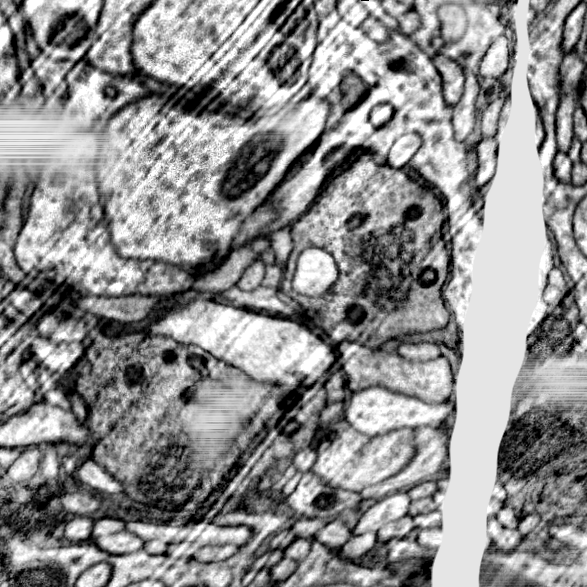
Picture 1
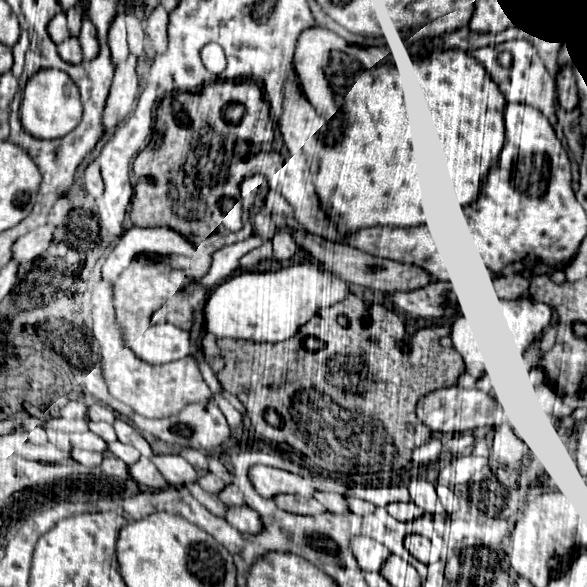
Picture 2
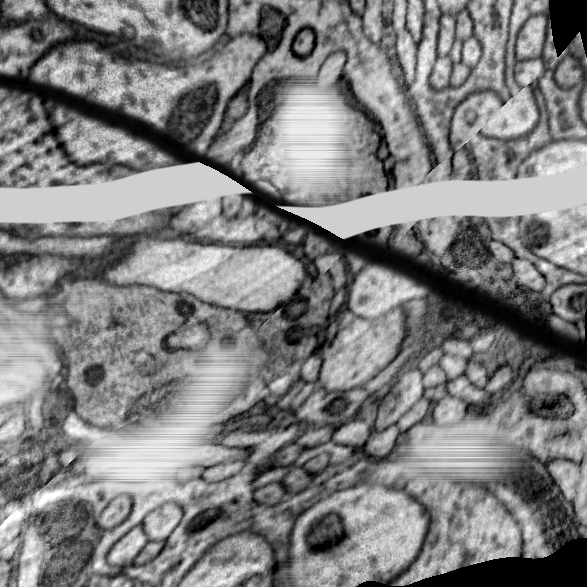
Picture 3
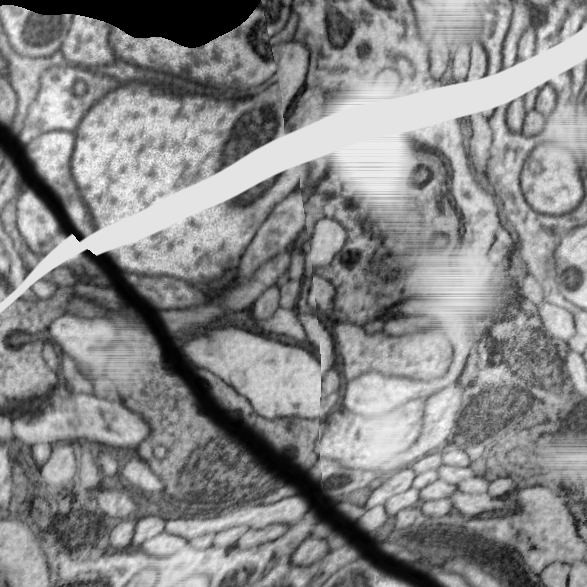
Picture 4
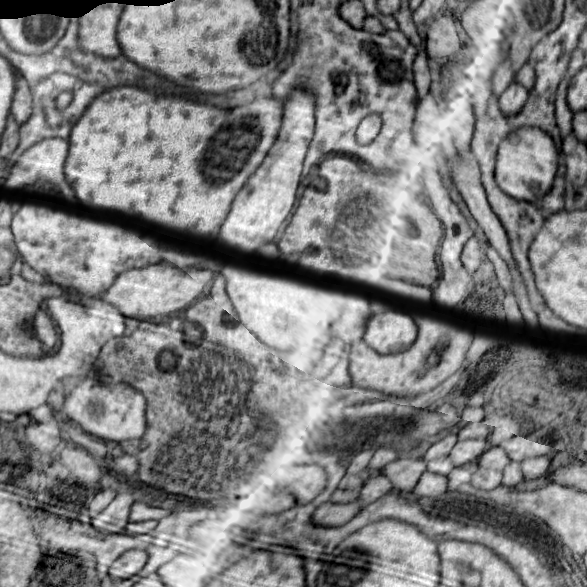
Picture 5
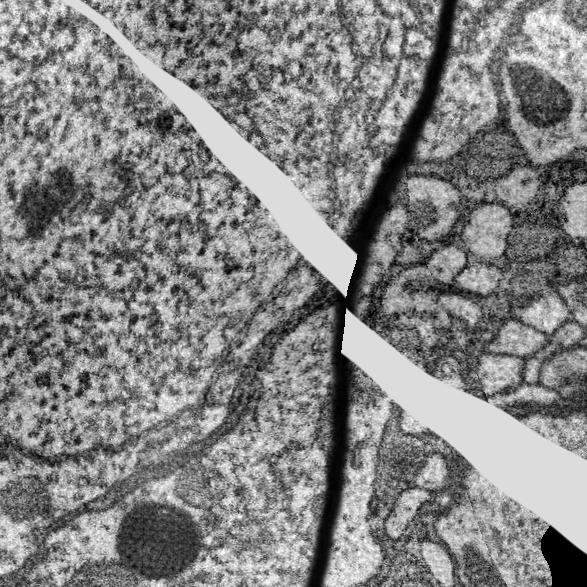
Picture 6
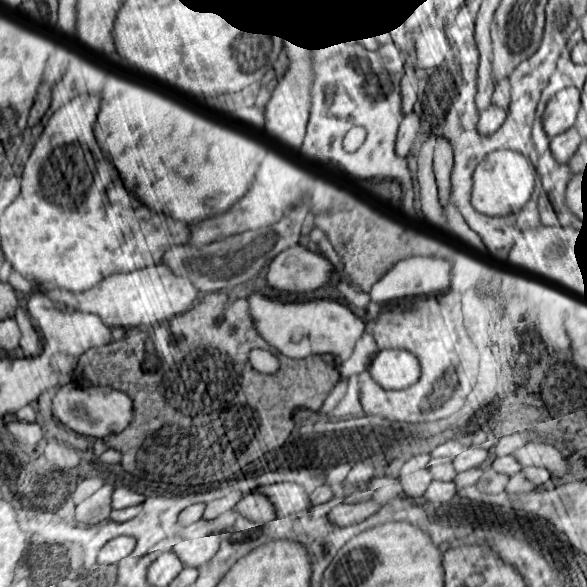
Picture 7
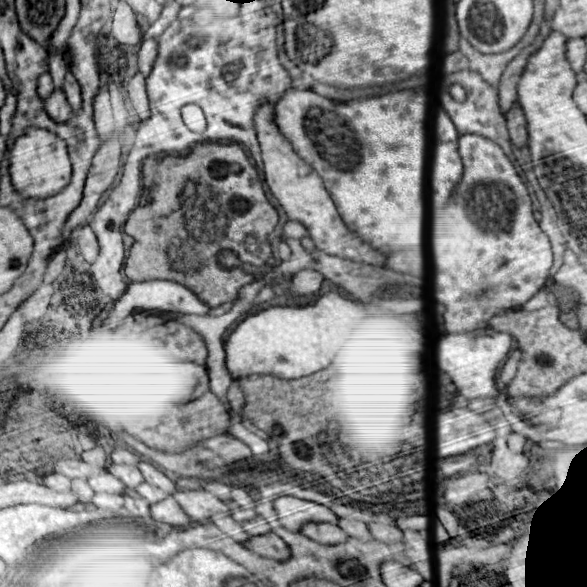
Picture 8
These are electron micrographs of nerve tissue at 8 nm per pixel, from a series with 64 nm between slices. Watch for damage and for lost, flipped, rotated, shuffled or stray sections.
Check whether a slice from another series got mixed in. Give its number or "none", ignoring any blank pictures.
6

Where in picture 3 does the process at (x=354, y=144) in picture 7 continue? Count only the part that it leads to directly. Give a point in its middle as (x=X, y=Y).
(x=331, y=71)

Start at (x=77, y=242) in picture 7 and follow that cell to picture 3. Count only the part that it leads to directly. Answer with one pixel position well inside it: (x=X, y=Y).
(x=13, y=151)

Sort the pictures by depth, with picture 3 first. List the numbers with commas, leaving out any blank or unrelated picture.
3, 1, 4, 2, 8, 5, 7

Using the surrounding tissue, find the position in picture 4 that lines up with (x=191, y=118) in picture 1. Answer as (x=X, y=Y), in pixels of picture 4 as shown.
(x=175, y=105)

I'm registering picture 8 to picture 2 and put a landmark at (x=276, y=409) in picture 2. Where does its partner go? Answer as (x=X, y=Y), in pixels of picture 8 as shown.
(x=305, y=442)

